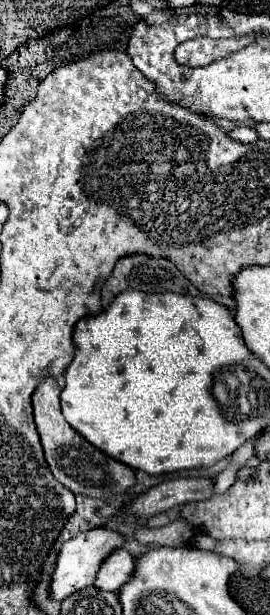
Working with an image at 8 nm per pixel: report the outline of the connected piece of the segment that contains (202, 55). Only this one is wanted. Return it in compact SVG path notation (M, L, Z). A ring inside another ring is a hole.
M198 36L192 40L180 44L175 49L177 62L188 66L188 68L198 68L198 66L208 66L242 46L248 46L252 36L242 36L242 38L220 38L212 40L208 36Z

